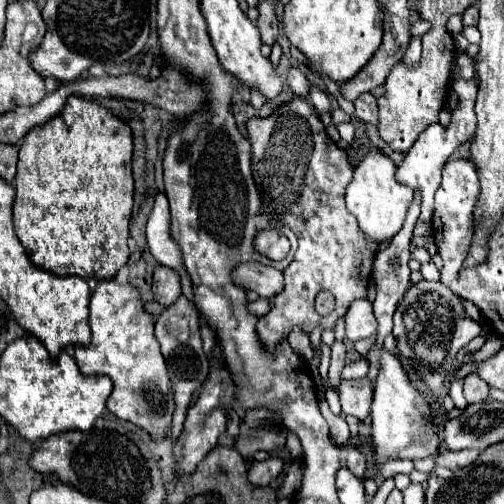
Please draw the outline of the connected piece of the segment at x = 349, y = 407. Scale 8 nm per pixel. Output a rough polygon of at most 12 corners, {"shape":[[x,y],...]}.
{"shape":[[343,380],[339,398],[345,416],[365,420],[373,382]]}

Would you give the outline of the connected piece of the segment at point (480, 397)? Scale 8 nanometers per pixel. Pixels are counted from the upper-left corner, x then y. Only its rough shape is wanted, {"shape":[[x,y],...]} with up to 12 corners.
{"shape":[[477,376],[465,378],[465,398],[469,404],[483,402],[489,386]]}

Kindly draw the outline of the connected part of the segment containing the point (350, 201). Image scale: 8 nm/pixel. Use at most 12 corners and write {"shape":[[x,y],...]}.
{"shape":[[369,148],[345,200],[373,242],[401,230],[413,190]]}

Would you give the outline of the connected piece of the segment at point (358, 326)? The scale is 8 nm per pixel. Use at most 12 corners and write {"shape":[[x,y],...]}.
{"shape":[[355,300],[345,314],[347,340],[371,338],[377,322],[369,300]]}

